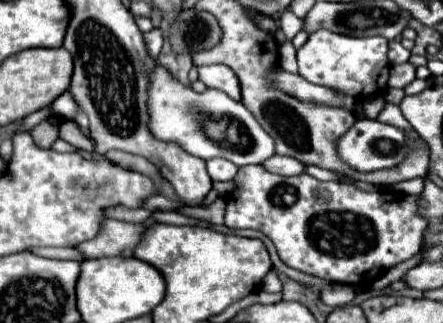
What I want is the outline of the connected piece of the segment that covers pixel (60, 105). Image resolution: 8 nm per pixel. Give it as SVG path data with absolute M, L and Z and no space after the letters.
M65 92L65 94L61 94L61 96L51 104L51 108L53 108L57 114L61 114L63 118L73 118L73 114L75 114L75 110L77 110L77 104L73 102L73 96L71 96L69 92Z

